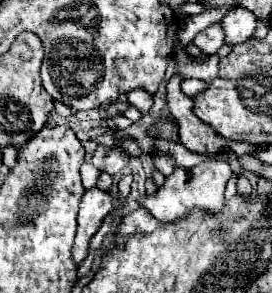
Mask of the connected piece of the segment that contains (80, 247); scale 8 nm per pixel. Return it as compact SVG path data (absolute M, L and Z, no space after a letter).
M98 187L88 189L82 197L80 203L80 213L78 213L78 231L72 247L72 259L76 265L80 265L86 255L88 255L88 245L94 233L100 229L104 217L112 209L112 197L106 191L100 191Z

